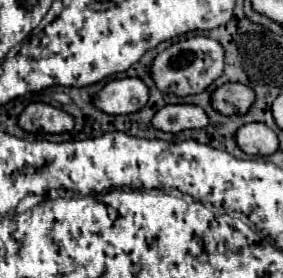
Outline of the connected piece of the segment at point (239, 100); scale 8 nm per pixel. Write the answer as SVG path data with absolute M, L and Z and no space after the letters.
M222 84L212 94L212 108L224 116L232 114L246 114L254 102L252 90L244 84Z

